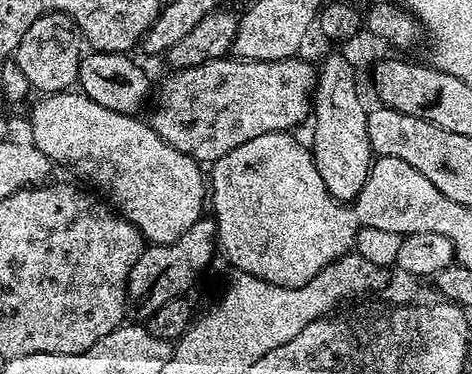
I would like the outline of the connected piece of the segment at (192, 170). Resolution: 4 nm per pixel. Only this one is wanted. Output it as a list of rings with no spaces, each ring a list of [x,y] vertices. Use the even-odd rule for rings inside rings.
[[[77,90],[50,93],[49,95],[42,97],[41,100],[42,101],[31,112],[31,135],[29,135],[29,138],[32,144],[35,145],[37,149],[41,150],[53,164],[73,166],[73,170],[77,175],[92,182],[97,188],[95,190],[102,193],[109,201],[110,207],[118,212],[124,220],[129,221],[129,223],[143,235],[144,241],[146,241],[148,245],[172,244],[177,238],[181,238],[181,234],[185,234],[185,230],[189,230],[189,226],[196,224],[204,215],[203,202],[205,206],[205,201],[209,196],[209,188],[204,169],[203,172],[201,170],[202,165],[191,156],[181,154],[175,147],[169,146],[167,142],[161,139],[156,131],[152,130],[150,123],[147,123],[144,119],[143,121],[139,120],[140,117],[137,117],[136,115],[123,115],[119,111],[108,110],[105,106],[98,105],[97,102],[93,102],[92,99]]]

